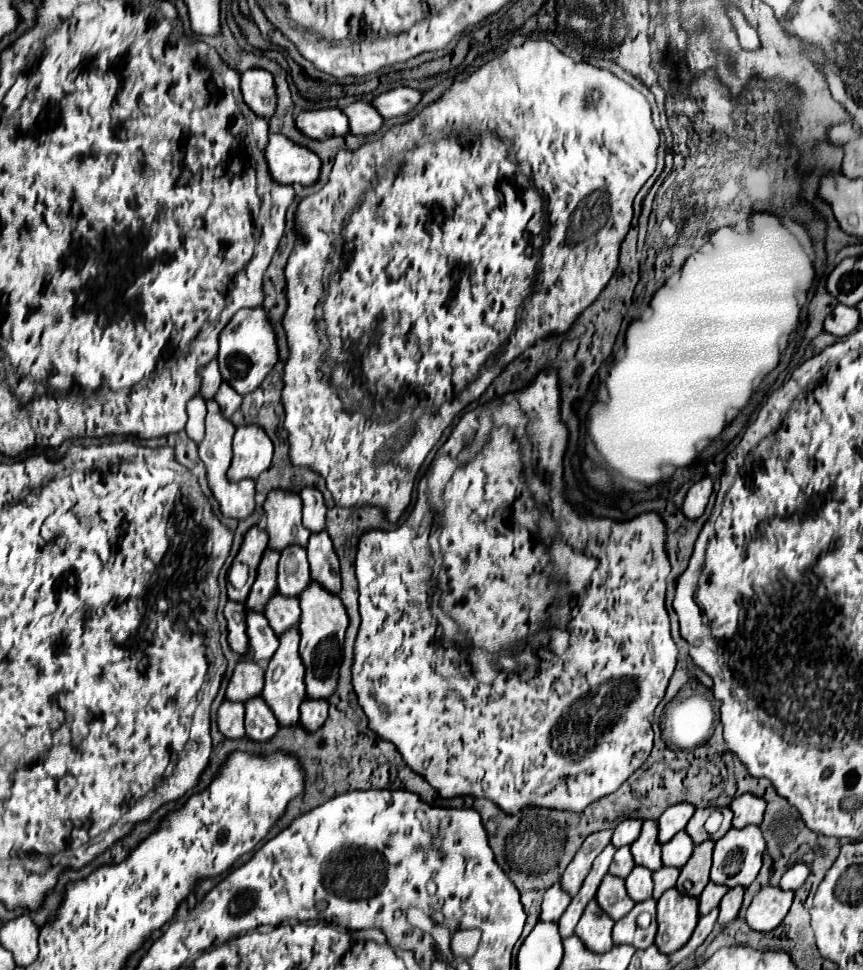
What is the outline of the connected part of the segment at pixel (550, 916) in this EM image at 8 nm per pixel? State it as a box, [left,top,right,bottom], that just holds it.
[541,884,571,922]

